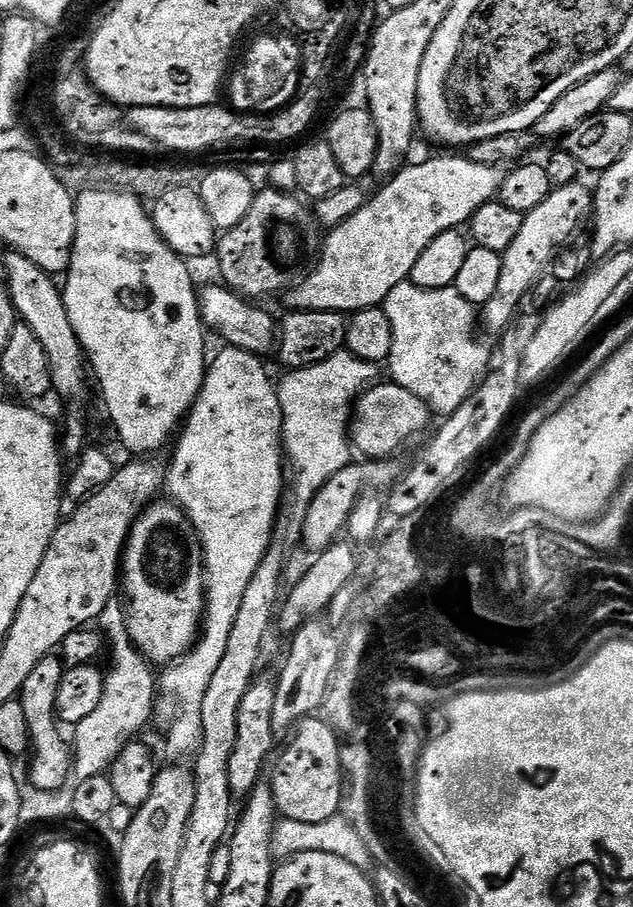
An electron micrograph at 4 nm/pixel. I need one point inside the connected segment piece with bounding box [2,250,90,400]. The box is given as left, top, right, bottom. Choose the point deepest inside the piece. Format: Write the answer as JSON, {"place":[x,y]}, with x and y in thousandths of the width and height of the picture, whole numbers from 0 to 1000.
{"place":[62,333]}

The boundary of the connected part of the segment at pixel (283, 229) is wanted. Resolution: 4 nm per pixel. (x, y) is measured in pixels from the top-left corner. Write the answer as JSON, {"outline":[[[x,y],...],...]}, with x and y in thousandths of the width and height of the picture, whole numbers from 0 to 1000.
{"outline":[[[406,211],[395,236],[346,261],[338,279],[338,288],[348,294],[346,308],[387,329],[453,323],[469,312],[468,294],[485,284],[487,278],[498,279],[502,273],[502,244],[488,226],[453,211],[425,211]]]}

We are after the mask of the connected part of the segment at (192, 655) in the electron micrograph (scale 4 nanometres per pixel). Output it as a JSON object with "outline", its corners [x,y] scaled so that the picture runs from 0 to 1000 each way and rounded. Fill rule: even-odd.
{"outline":[[[349,383],[349,388],[341,394],[333,394],[322,411],[322,424],[316,427],[316,432],[310,436],[310,444],[303,448],[303,453],[297,455],[276,486],[278,504],[272,507],[272,513],[265,516],[265,542],[273,552],[284,557],[284,560],[297,568],[297,573],[303,578],[316,599],[322,606],[322,625],[325,627],[325,674],[319,680],[319,696],[303,716],[286,728],[258,738],[256,744],[250,750],[250,763],[262,775],[272,779],[272,795],[265,798],[265,825],[278,834],[297,834],[316,828],[316,820],[322,817],[319,807],[319,770],[325,770],[325,761],[332,756],[332,748],[338,748],[338,739],[344,739],[344,730],[351,730],[351,721],[357,721],[357,708],[363,708],[363,695],[370,695],[370,681],[376,681],[376,668],[382,668],[382,655],[389,655],[389,646],[395,646],[395,637],[401,637],[401,628],[408,628],[408,620],[423,610],[423,604],[433,598],[430,581],[436,578],[436,563],[442,560],[442,541],[449,538],[449,516],[445,510],[445,473],[449,462],[442,455],[442,433],[438,424],[430,423],[423,416],[423,410],[417,407],[419,398],[381,384]]]}

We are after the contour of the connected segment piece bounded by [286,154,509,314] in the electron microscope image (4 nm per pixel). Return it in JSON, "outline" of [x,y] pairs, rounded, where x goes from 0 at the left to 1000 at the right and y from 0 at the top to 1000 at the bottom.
{"outline":[[[733,170],[708,171],[714,172],[689,172],[684,176],[670,176],[665,181],[646,180],[633,185],[608,202],[613,204],[596,216],[592,213],[578,223],[578,227],[566,232],[566,236],[553,236],[547,245],[523,252],[513,265],[510,261],[509,272],[502,278],[506,288],[501,289],[499,297],[453,323],[453,338],[477,344],[515,342],[545,346],[602,338],[616,320],[649,305],[654,289],[660,289],[667,276],[673,276],[673,271],[679,271],[679,267],[692,262],[692,258],[738,248],[761,226],[788,217],[790,206],[804,189],[798,182],[761,183]]]}

